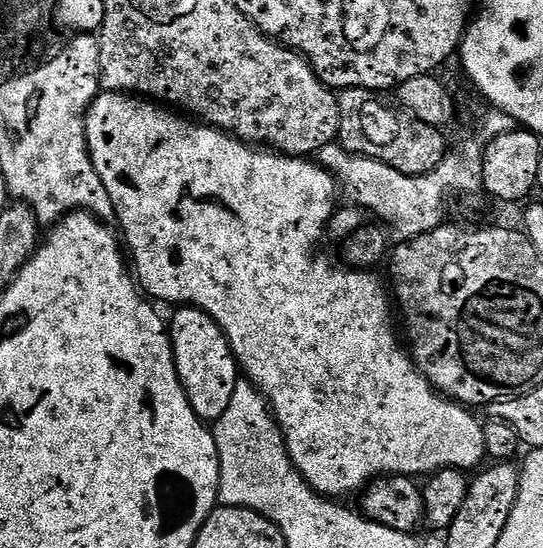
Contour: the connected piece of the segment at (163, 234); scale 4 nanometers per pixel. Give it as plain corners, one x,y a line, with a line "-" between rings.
117,92
99,93
86,109
84,129
86,147
96,168
96,176
100,176
104,188
108,188
113,217
118,217
118,222
126,233
124,246
139,287
155,303
175,302
173,305
178,308
194,306
216,320
230,342
230,351
234,353
245,381
260,391
274,415
274,421
281,428
291,466
302,473
302,478
314,493
321,494
323,498
342,500
345,499
342,498
345,494
357,495
374,479
383,476
429,476
437,470
451,468
470,472
483,465
486,458
483,423
477,422
467,407
443,398
419,373
403,343
401,346
394,335
394,322
390,319
392,302
387,287
386,290
382,287
381,280
374,272
347,268
342,264
333,266
324,255
314,254
318,241
323,241
328,220
336,209
336,183
329,170
314,160
288,158
269,148
255,148
239,138
233,138
231,134
225,134
223,130
203,126
173,109
163,108
141,96
127,96

